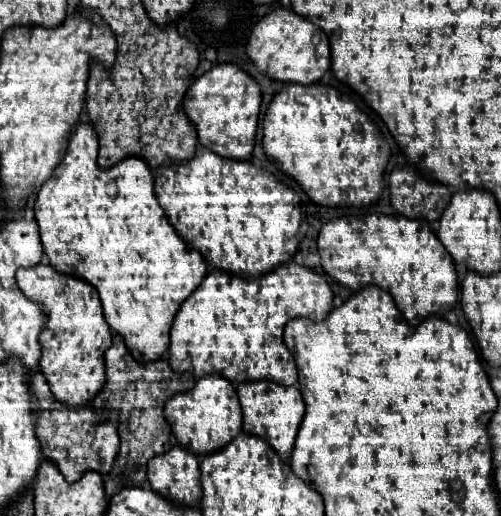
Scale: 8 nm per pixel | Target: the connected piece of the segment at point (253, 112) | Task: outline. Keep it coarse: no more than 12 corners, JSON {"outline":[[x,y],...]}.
{"outline":[[235,64],[197,78],[183,110],[217,156],[249,160],[261,90]]}

